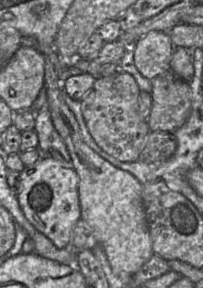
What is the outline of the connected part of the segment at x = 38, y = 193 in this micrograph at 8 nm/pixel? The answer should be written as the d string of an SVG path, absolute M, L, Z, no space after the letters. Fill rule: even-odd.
M40 150L40 158L33 165L25 166L20 175L21 192L17 200L25 218L58 249L72 245L72 230L81 219L77 172Z

